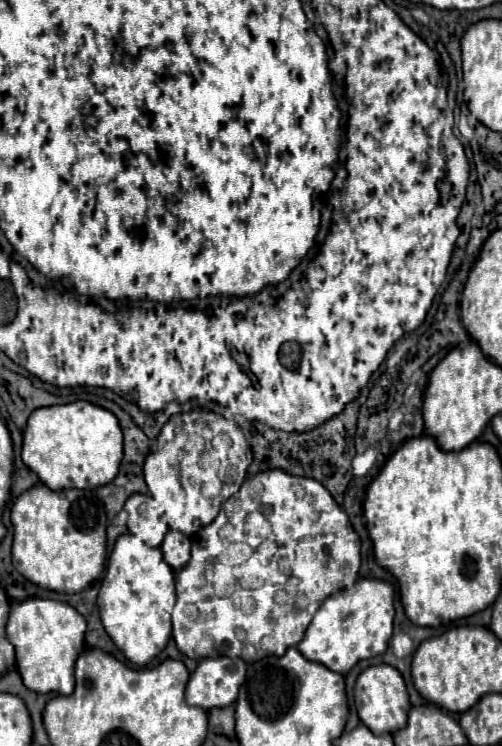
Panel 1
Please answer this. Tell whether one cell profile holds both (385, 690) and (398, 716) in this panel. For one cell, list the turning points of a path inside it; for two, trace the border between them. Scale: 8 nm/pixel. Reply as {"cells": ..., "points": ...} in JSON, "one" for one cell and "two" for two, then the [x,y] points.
{"cells":"one","points":[[395,701]]}

